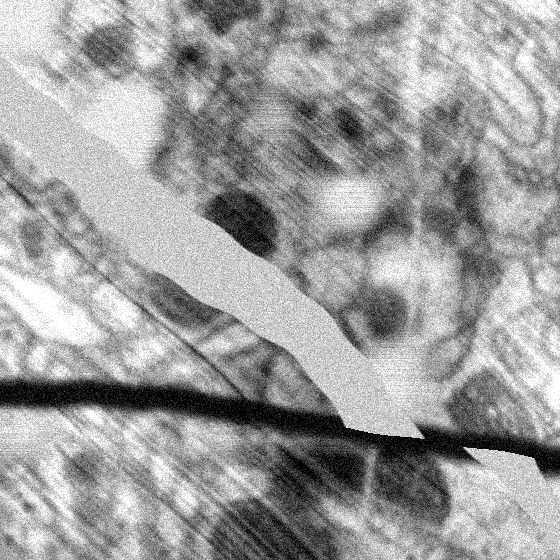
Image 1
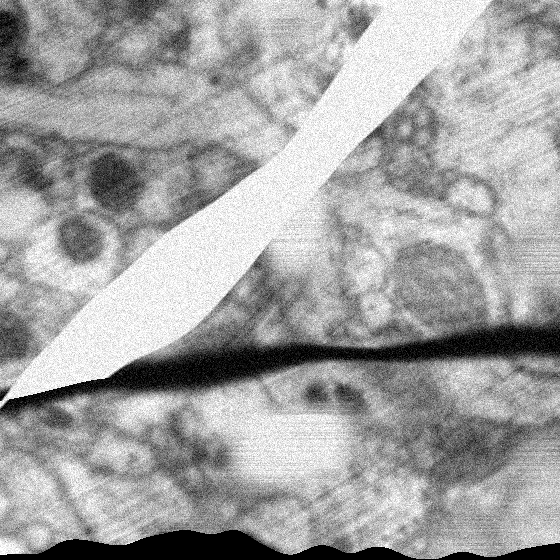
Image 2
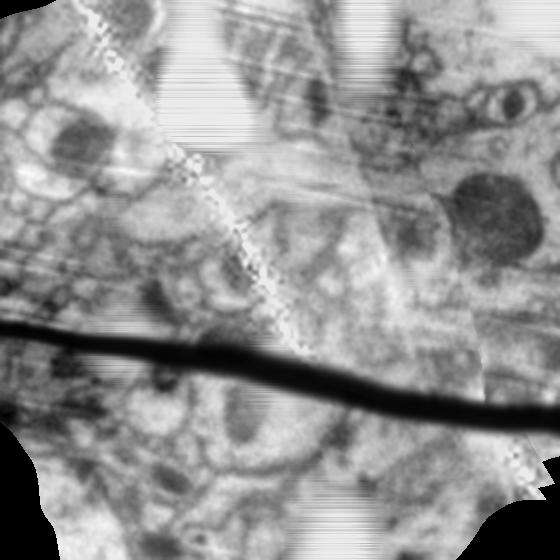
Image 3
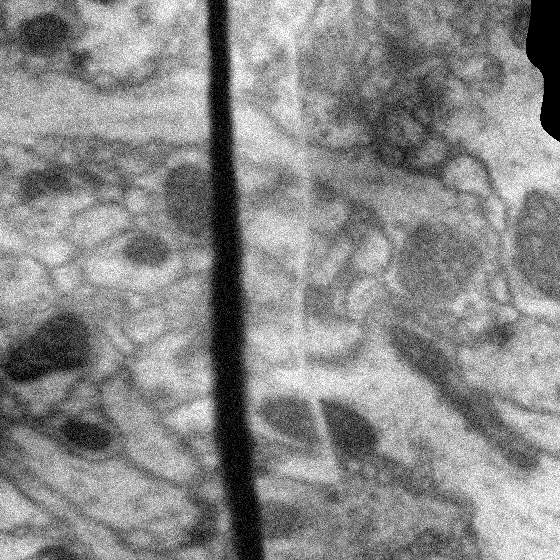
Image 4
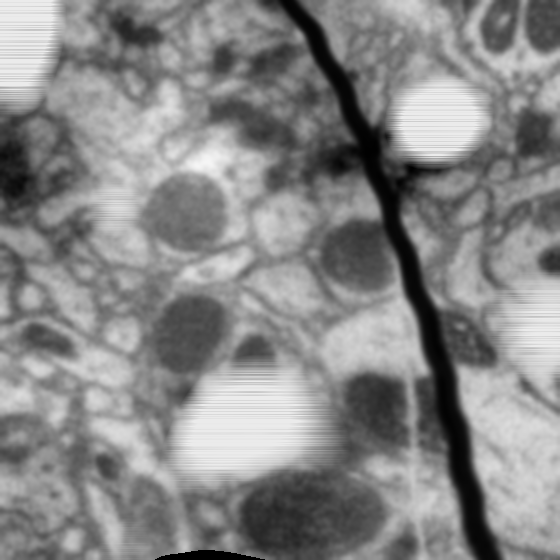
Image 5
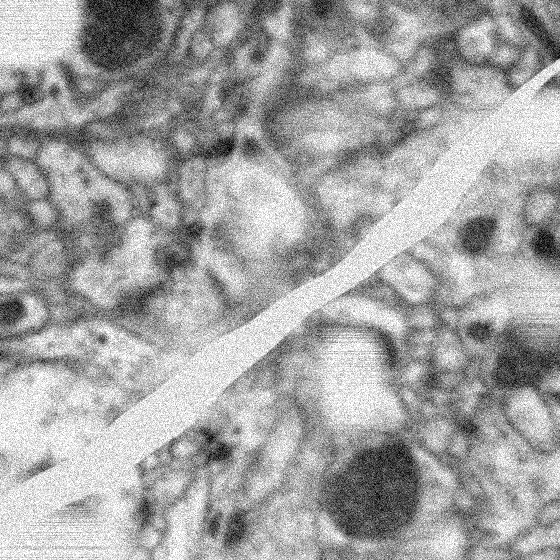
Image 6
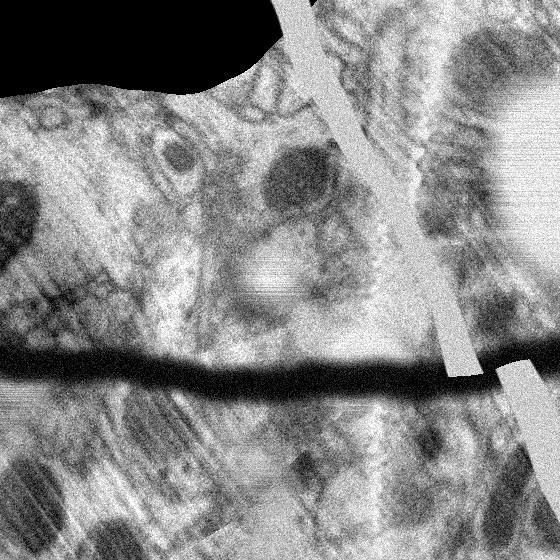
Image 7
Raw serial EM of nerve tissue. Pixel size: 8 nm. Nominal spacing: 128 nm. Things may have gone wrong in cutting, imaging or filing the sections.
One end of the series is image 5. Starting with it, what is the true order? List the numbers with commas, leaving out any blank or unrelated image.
5, 1, 4, 2, 3, 7, 6

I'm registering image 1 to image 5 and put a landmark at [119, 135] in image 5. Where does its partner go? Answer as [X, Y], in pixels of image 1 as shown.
[174, 148]

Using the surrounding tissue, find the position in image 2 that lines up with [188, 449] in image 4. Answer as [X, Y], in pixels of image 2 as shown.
[143, 439]

